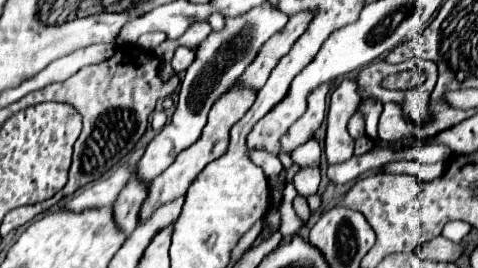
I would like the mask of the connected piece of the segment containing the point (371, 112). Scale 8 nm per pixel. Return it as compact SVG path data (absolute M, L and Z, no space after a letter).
M365 100L365 102L361 102L359 110L365 116L365 136L371 138L373 142L377 142L377 120L379 120L383 106L377 100Z

